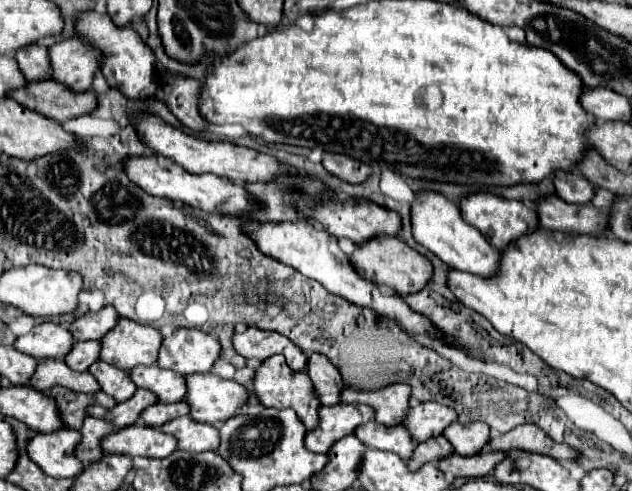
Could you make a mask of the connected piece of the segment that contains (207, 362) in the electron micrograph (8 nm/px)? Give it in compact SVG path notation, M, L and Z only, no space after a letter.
M179 327L175 333L163 339L157 365L179 375L207 373L219 357L219 351L221 345L215 337L199 329Z

